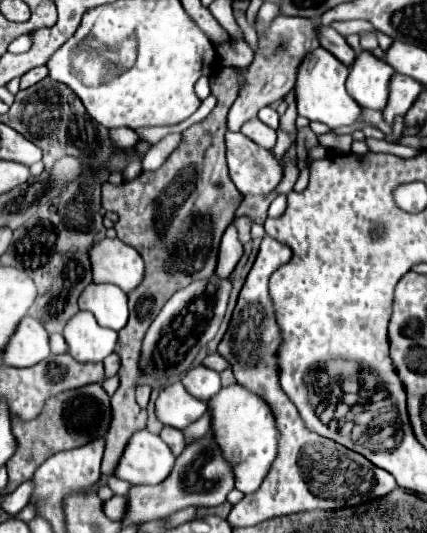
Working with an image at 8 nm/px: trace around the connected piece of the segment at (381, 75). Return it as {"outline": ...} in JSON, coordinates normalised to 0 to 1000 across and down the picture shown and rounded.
{"outline":[[[850,94],[836,101],[836,116],[817,124],[813,169],[827,188],[869,206],[897,206],[906,195],[906,161],[925,131],[902,116],[878,109],[869,98]]]}

